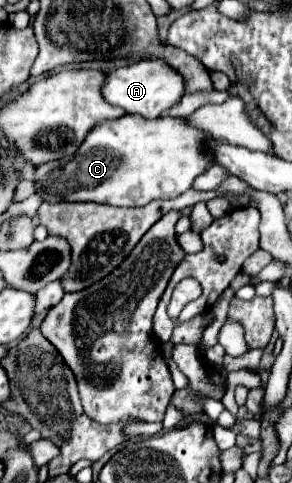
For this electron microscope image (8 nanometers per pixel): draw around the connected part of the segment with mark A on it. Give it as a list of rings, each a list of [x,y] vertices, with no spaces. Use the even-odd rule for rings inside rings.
[[[142,59],[132,65],[118,67],[106,75],[104,87],[102,87],[102,97],[126,113],[136,113],[146,119],[156,119],[164,109],[172,107],[174,103],[180,101],[184,95],[184,85],[180,75],[172,71],[162,59]]]

